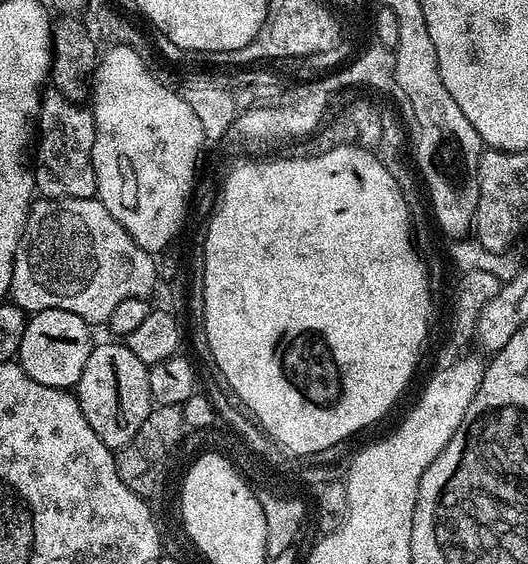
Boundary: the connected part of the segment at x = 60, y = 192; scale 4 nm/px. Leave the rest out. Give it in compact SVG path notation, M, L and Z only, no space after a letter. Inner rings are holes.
M47 88L40 97L36 122L36 148L32 153L35 190L43 198L56 201L65 197L94 197L98 191L92 167L92 147L95 139L96 123L93 108L64 99L64 95L60 95L54 88Z

